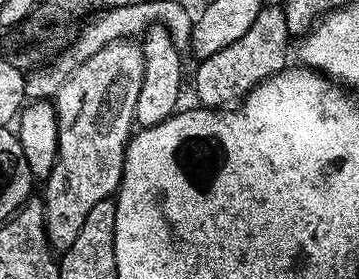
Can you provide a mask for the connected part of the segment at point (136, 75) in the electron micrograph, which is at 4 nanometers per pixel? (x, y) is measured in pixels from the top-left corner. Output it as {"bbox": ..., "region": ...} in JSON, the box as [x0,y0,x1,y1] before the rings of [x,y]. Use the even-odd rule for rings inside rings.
{"bbox":[43,37,143,252],"region":[[[126,37],[108,43],[95,57],[83,61],[57,90],[57,160],[43,183],[45,235],[54,252],[71,249],[83,221],[87,221],[87,213],[121,186],[125,149],[135,131],[136,101],[143,77],[141,44]]]}

